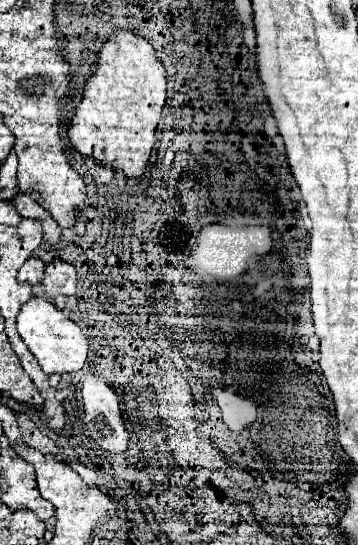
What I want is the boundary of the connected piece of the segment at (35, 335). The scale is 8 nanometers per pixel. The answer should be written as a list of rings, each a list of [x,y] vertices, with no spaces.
[[[35,296],[29,298],[29,302],[25,302],[25,306],[21,306],[19,310],[17,330],[45,374],[69,374],[83,368],[89,352],[87,338],[83,336],[79,326],[71,318],[63,316],[63,312],[51,302]]]

